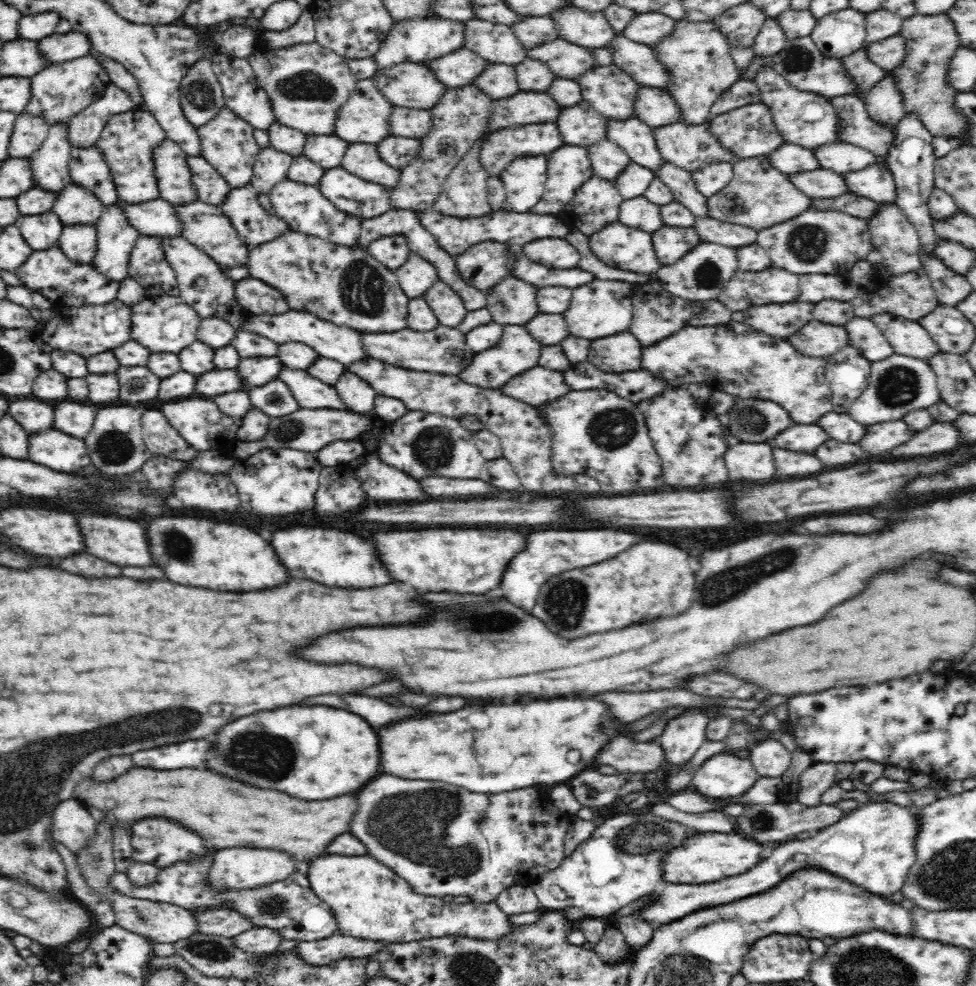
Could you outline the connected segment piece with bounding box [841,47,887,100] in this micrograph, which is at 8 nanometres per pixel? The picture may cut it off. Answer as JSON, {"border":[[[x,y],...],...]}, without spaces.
{"border":[[[865,47],[841,58],[841,62],[846,75],[852,77],[852,81],[856,85],[854,95],[862,100],[887,74],[887,71],[868,59]]]}

